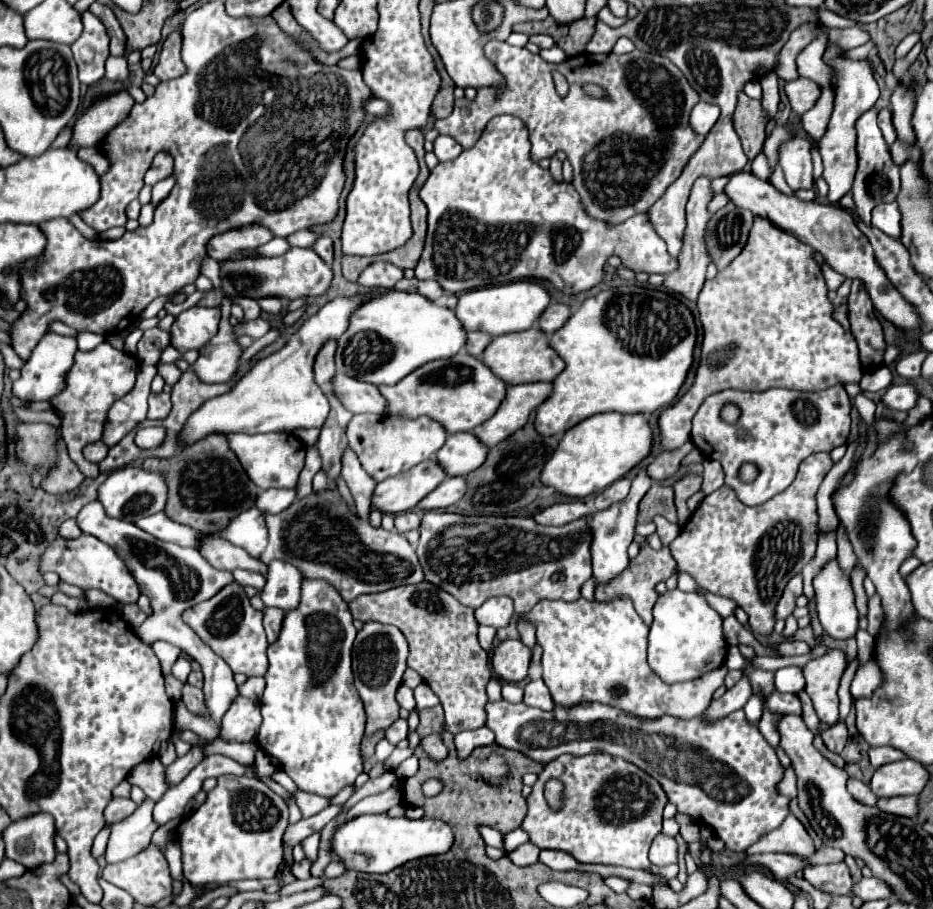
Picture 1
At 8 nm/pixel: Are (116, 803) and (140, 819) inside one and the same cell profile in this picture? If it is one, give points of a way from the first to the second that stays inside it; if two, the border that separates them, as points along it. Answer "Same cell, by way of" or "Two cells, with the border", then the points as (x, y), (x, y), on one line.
Two cells, with the border (110, 827), (117, 822), (121, 822), (127, 816), (131, 816), (138, 805)

